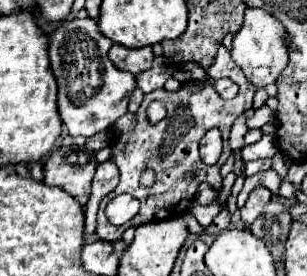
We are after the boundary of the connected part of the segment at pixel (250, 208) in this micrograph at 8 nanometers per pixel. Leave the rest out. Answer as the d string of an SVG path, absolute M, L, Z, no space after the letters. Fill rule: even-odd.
M263 186L255 188L255 190L249 194L245 206L241 208L241 218L243 218L243 222L245 222L247 226L251 226L251 222L253 222L257 216L261 216L263 206L265 206L269 200L271 200L271 192L269 192L267 188L263 188Z

